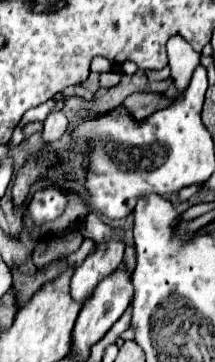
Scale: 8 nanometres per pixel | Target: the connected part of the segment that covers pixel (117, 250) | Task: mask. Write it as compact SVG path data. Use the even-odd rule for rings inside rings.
M108 240L98 244L96 252L92 252L92 256L88 256L84 264L74 270L70 284L72 298L82 304L88 302L88 298L92 298L94 294L94 288L104 278L108 278L112 272L118 270L118 266L122 264L122 256L124 256L124 242Z

